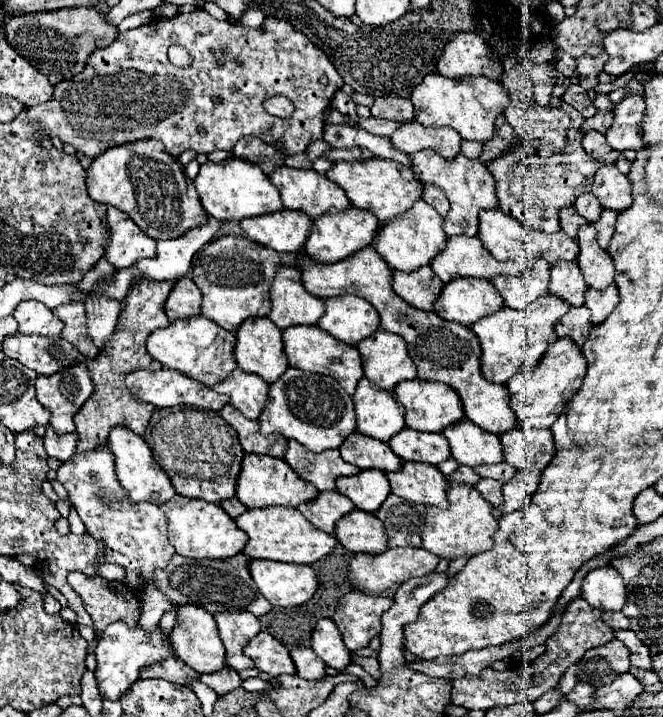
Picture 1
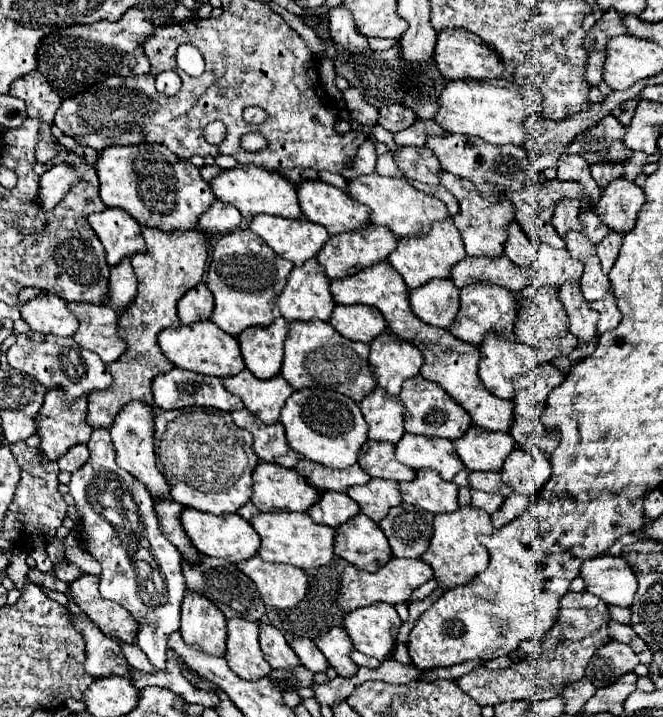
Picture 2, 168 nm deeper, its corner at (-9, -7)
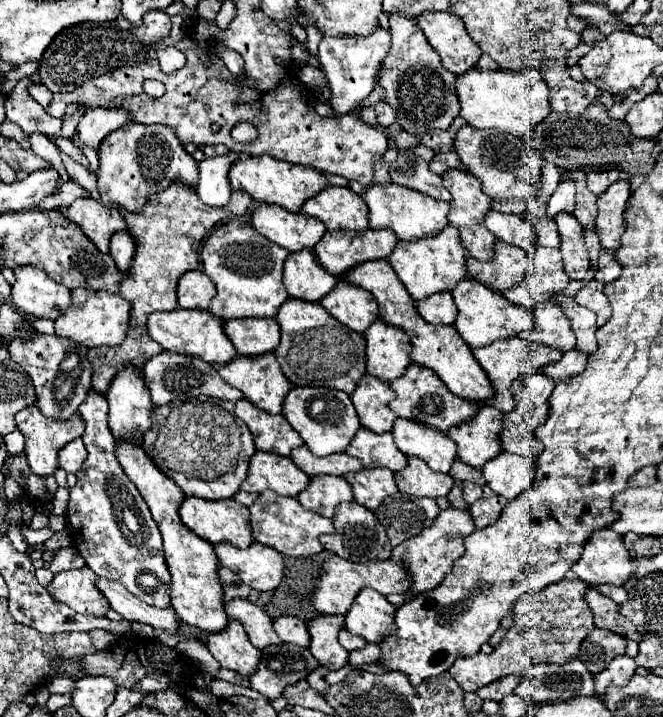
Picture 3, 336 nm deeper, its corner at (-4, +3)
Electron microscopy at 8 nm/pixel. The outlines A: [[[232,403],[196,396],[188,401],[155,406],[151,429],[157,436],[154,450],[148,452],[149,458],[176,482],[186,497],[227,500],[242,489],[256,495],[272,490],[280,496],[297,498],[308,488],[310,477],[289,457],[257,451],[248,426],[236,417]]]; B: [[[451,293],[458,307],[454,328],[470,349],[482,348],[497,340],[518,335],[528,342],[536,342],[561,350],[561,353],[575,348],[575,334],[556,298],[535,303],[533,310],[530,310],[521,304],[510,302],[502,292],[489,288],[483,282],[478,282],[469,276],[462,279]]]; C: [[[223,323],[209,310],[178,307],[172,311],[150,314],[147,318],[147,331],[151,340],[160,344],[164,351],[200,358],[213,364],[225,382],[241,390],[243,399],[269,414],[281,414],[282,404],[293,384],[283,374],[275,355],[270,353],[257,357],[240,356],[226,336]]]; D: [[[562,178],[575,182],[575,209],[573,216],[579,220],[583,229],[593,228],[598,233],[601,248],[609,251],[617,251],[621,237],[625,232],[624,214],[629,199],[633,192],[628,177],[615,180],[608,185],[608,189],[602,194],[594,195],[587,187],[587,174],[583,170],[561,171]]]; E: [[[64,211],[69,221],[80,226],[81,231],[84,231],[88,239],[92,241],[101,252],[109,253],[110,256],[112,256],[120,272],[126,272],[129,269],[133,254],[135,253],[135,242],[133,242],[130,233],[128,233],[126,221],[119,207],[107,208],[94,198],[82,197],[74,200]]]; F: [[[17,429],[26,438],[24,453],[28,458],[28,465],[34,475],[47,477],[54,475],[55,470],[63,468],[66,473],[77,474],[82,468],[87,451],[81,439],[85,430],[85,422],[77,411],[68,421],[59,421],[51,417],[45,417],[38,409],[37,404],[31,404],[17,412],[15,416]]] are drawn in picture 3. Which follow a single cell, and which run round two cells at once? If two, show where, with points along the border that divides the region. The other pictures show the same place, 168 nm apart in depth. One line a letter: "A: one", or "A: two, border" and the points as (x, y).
A: two, border (257, 451), (249, 458), (247, 475), (241, 483), (241, 488)
B: two, border (533, 310), (532, 324), (518, 334)
C: two, border (239, 355), (226, 363), (213, 364)
D: two, border (597, 197), (595, 202), (596, 214), (594, 216), (595, 228)
E: two, border (126, 229), (117, 231), (111, 237), (108, 247), (109, 252)
F: two, border (80, 438), (72, 439), (58, 452), (59, 466)

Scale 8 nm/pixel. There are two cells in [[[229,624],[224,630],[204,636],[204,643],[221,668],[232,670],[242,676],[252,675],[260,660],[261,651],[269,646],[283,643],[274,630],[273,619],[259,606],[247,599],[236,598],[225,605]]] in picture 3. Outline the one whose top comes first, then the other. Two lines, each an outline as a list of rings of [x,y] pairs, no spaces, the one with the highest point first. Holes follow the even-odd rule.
[[[236,598],[225,605],[229,621],[241,622],[252,645],[264,651],[269,646],[283,643],[274,630],[273,619],[259,606],[247,599]]]
[[[229,621],[224,630],[204,636],[204,643],[221,668],[247,676],[258,666],[261,651],[250,643],[239,621]]]

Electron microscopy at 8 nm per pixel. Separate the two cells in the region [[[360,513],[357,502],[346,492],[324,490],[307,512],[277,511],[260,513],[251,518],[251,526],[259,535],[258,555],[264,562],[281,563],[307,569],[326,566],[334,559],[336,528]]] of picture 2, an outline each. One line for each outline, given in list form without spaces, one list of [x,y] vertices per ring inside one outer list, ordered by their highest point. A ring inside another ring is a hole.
[[[331,490],[320,493],[319,500],[306,512],[316,524],[326,524],[330,528],[345,524],[359,513],[357,502],[354,502],[346,492]]]
[[[305,512],[260,513],[253,516],[250,523],[259,535],[258,555],[264,562],[291,565],[306,571],[326,566],[334,559],[336,528],[316,524]]]

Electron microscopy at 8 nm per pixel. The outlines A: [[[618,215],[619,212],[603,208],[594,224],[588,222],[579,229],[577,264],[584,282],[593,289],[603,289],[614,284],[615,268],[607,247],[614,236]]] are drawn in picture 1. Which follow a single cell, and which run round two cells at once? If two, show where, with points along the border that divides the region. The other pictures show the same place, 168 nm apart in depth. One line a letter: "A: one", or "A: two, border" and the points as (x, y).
A: two, border (593, 224), (596, 229), (597, 242), (606, 248)

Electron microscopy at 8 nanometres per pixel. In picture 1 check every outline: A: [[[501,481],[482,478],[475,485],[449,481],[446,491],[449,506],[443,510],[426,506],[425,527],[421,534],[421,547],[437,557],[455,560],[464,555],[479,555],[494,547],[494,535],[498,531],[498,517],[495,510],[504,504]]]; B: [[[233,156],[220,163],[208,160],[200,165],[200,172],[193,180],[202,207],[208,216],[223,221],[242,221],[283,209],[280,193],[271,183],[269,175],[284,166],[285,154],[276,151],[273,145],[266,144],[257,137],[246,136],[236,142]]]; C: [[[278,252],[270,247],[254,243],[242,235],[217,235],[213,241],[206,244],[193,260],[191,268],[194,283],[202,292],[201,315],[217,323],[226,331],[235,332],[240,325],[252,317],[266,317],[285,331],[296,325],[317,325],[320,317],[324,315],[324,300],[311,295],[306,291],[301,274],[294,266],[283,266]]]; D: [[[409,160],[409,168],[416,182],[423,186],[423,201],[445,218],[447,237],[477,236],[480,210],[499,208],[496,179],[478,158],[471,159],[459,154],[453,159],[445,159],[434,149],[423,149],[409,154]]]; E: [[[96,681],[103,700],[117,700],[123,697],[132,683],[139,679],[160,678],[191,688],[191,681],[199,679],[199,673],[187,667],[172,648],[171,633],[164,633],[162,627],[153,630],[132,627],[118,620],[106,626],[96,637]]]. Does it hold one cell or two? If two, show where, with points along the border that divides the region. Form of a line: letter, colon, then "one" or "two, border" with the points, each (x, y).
A: two, border (473, 485), (485, 498), (494, 510)
B: two, border (233, 156), (238, 156), (252, 162), (268, 176)
C: two, border (282, 266), (276, 271), (269, 288), (269, 315)
D: two, border (423, 186), (426, 183), (433, 184), (444, 194), (449, 207), (445, 218)
E: two, border (174, 656), (168, 656), (158, 663), (145, 666), (138, 673), (139, 677)

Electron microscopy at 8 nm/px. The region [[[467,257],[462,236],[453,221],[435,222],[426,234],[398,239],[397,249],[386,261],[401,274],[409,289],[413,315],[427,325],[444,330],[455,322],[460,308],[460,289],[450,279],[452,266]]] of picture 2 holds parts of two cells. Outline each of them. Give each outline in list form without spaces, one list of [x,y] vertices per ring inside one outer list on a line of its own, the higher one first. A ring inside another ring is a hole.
[[[453,221],[435,222],[426,234],[398,239],[397,249],[393,250],[386,261],[394,271],[401,274],[406,287],[411,290],[420,288],[436,279],[450,279],[452,266],[467,257],[462,236]]]
[[[451,279],[431,280],[409,291],[413,315],[427,325],[444,330],[455,322],[460,308],[460,289]]]

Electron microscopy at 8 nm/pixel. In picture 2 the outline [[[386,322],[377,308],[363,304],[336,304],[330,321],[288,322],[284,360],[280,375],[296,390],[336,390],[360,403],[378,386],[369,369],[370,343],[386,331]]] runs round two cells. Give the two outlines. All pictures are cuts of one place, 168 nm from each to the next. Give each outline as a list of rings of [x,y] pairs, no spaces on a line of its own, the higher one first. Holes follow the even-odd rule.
[[[336,304],[330,324],[344,338],[365,344],[370,344],[376,336],[387,330],[381,312],[363,304]]]
[[[330,321],[288,322],[284,340],[284,360],[280,375],[296,390],[336,390],[360,403],[378,386],[369,369],[370,344],[354,342],[341,336]]]

